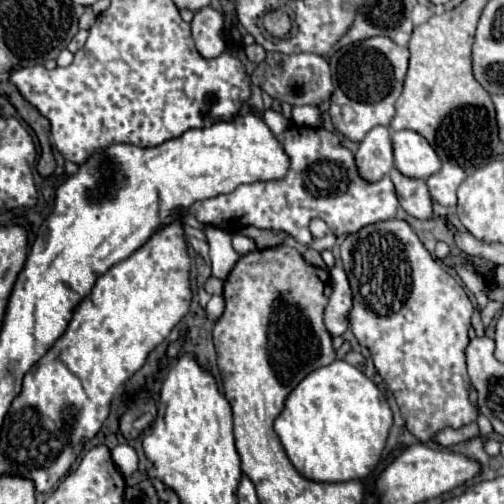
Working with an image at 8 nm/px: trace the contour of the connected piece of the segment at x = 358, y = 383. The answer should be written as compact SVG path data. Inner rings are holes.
M336 359L326 367L308 373L286 397L284 409L274 421L274 429L292 461L292 465L308 479L338 483L366 477L378 463L388 431L392 427L392 411L380 401L380 389L362 371L350 363Z

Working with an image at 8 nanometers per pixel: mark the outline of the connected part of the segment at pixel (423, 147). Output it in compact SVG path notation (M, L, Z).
M392 131L392 149L396 169L412 179L426 179L440 169L440 159L428 141L414 131Z

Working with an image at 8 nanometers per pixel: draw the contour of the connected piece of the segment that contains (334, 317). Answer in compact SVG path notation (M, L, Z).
M334 267L330 271L332 277L332 295L326 307L326 329L332 337L342 335L348 329L348 313L350 313L350 305L352 305L352 291L346 279L346 273L342 267Z

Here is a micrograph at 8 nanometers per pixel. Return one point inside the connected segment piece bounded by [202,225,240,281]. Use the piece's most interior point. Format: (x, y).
(222, 254)

